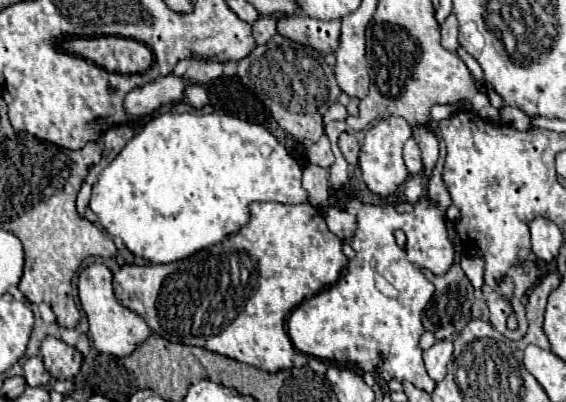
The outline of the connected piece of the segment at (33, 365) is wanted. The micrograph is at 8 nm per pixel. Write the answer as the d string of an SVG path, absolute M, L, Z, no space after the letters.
M32 356L24 362L24 372L26 372L24 378L26 378L28 386L46 386L52 380L42 358L38 358L38 356Z

